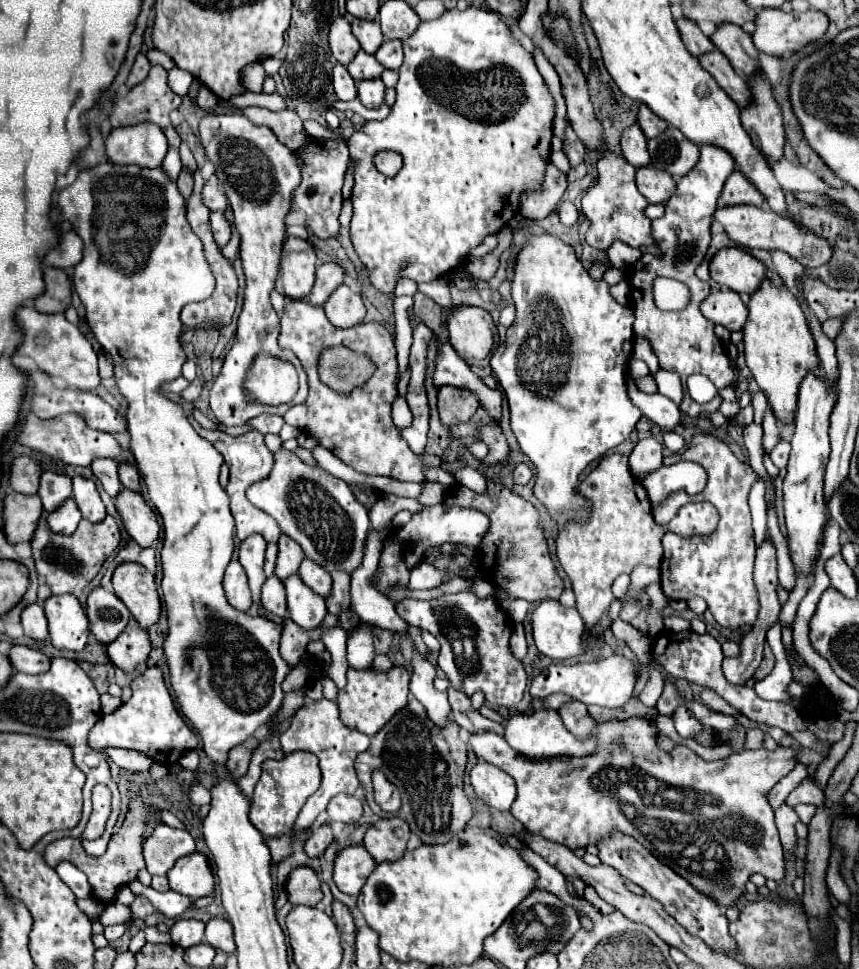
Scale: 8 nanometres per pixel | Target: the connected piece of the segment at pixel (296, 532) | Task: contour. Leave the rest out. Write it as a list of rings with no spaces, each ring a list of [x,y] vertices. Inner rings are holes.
[[[287,449],[275,451],[273,457],[275,457],[275,463],[273,463],[271,475],[267,479],[253,483],[247,489],[247,499],[255,507],[269,513],[277,521],[281,531],[303,547],[305,557],[313,559],[315,563],[319,563],[327,571],[345,571],[351,575],[355,571],[355,567],[359,565],[359,559],[363,557],[363,543],[365,543],[365,537],[369,531],[369,511],[355,499],[355,495],[351,493],[349,485],[343,479],[333,477],[331,473],[327,473],[319,467],[303,463],[293,451],[287,451]]]

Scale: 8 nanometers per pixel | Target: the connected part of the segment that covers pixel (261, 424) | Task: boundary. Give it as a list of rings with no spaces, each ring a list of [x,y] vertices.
[[[262,414],[248,421],[247,425],[253,430],[257,430],[263,435],[268,433],[279,434],[284,425],[282,417],[277,415]]]

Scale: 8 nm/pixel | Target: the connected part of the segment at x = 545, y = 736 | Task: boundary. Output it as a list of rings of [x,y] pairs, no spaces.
[[[533,699],[533,713],[531,715],[521,715],[521,713],[515,713],[513,717],[509,717],[507,725],[505,725],[505,739],[507,743],[523,753],[525,757],[531,757],[531,759],[551,759],[551,757],[587,757],[587,755],[593,755],[595,751],[599,751],[599,741],[597,741],[597,735],[595,733],[589,733],[585,737],[577,737],[573,735],[565,723],[561,721],[561,715],[553,709],[549,709],[545,705],[543,699]]]

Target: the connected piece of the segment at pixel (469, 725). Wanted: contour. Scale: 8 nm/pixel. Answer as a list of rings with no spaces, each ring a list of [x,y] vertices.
[[[449,687],[449,703],[451,703],[451,719],[459,726],[459,738],[466,742],[470,735],[477,735],[477,733],[497,733],[503,735],[503,727],[485,719],[479,711],[475,711],[471,707],[471,701],[467,695],[463,695],[461,691],[451,691]]]

